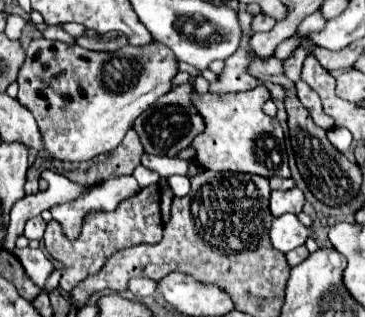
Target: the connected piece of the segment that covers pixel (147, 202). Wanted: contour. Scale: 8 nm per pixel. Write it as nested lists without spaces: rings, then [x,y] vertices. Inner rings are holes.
[[[153,184],[142,188],[137,194],[124,200],[113,212],[98,211],[88,214],[82,222],[82,232],[76,240],[70,240],[64,234],[62,224],[58,224],[56,220],[50,220],[46,226],[46,232],[44,232],[44,244],[46,244],[46,250],[50,252],[50,256],[64,264],[60,286],[64,290],[72,290],[84,278],[94,276],[94,272],[98,272],[112,254],[116,254],[128,246],[144,244],[144,242],[156,244],[158,240],[162,240],[160,192],[159,185]],[[82,242],[86,244],[86,248],[82,248]]]

